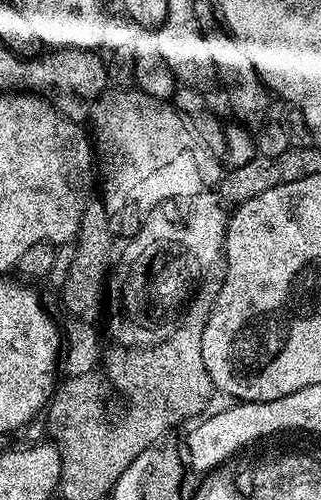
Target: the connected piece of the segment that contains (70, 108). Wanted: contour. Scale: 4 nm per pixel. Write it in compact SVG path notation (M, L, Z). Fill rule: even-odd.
M65 50L58 56L60 57L59 62L55 58L40 57L38 60L31 60L26 63L26 89L46 98L56 110L60 110L71 121L82 123L83 117L86 119L92 113L93 105L108 89L107 67L104 59L99 59L100 55L93 50ZM58 66L59 86L55 86L51 77L54 76Z

